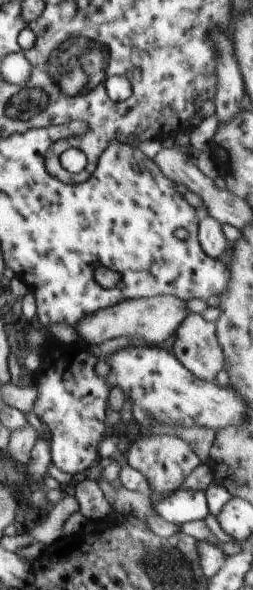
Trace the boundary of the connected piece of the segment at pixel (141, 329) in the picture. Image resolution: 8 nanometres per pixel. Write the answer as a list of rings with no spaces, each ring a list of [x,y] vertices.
[[[157,295],[147,298],[134,298],[116,303],[114,307],[105,307],[88,314],[74,327],[84,339],[84,343],[100,345],[109,339],[131,337],[132,344],[147,343],[150,346],[164,347],[166,341],[178,329],[178,324],[186,317],[187,310],[184,301],[174,296]]]

